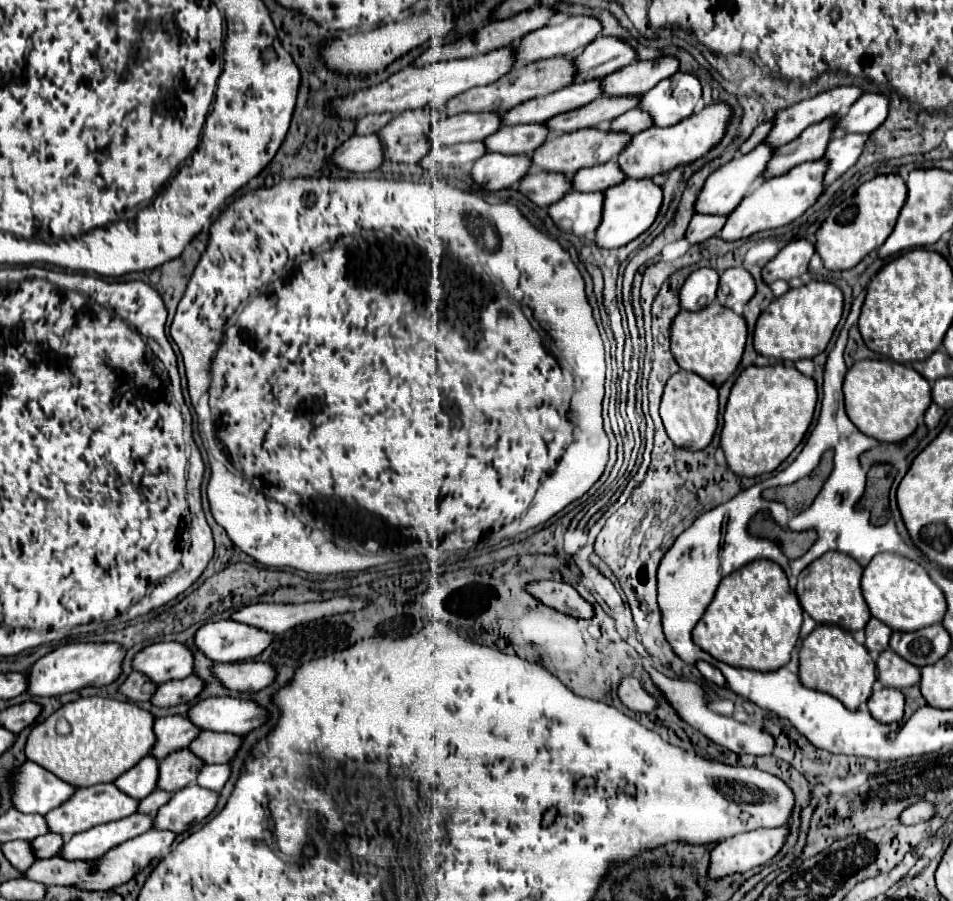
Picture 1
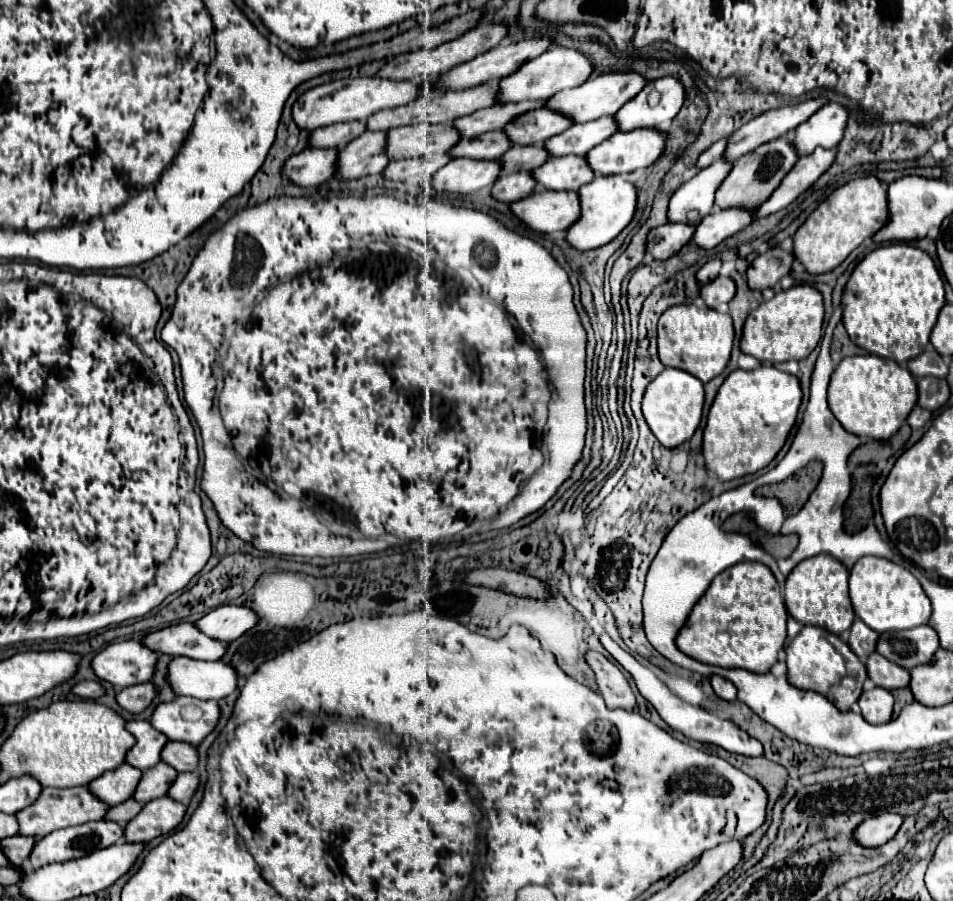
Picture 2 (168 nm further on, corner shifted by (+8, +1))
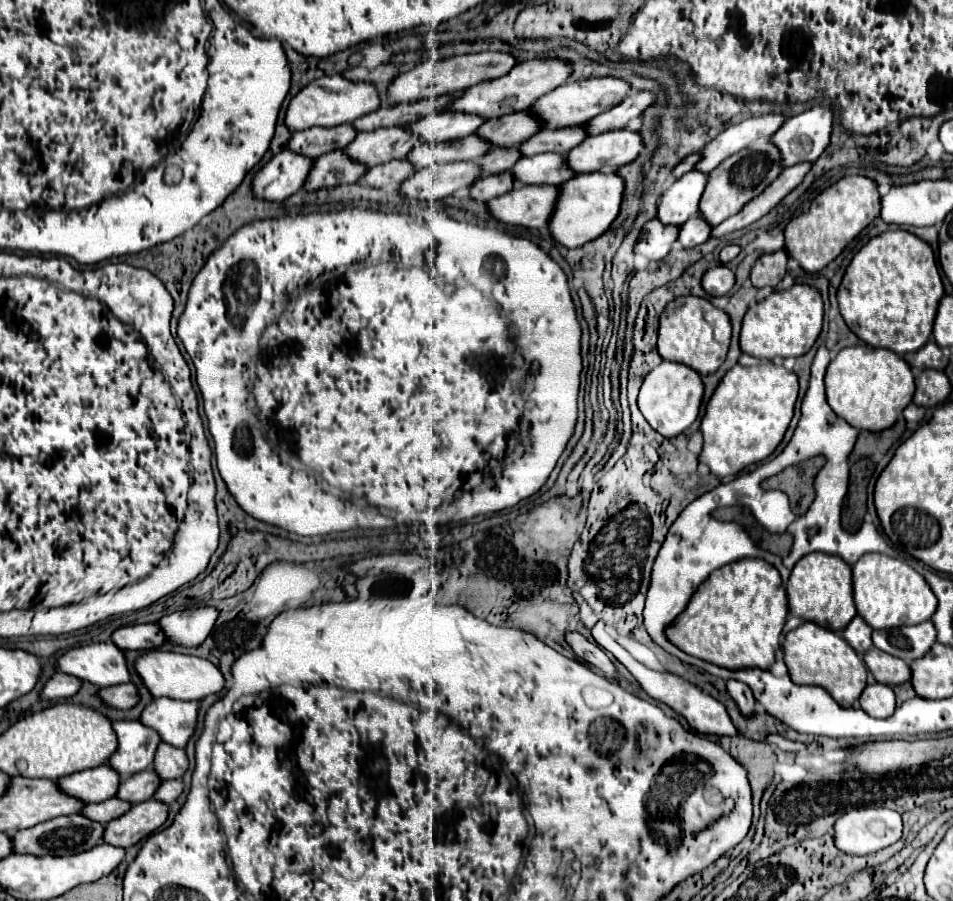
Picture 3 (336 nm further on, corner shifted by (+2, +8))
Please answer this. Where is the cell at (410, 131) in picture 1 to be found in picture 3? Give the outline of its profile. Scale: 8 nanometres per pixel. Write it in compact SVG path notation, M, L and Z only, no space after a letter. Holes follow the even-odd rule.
M328 152L312 162L312 168L304 182L304 190L316 192L320 188L354 184L358 182L358 176L364 176L366 170L368 168L360 168L360 164L352 164L352 160L344 160L340 152Z

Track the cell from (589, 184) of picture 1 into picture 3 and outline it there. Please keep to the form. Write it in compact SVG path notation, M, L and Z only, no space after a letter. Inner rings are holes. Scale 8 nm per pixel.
M540 154L532 158L520 158L512 168L514 182L522 184L562 184L574 172L568 168L564 156Z

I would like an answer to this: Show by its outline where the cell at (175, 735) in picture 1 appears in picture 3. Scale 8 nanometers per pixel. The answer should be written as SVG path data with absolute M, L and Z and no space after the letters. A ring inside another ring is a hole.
M138 720L112 722L118 746L108 758L108 766L116 770L122 778L136 772L148 770L152 766L152 756L160 744L160 736L150 728L144 728Z

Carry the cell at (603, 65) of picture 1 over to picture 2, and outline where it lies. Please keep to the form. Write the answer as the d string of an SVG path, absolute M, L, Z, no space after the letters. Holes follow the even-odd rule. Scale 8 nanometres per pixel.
M554 47L540 57L524 63L514 75L500 81L500 97L498 103L518 103L524 99L550 99L552 95L582 85L594 71L594 63L580 49L570 47Z

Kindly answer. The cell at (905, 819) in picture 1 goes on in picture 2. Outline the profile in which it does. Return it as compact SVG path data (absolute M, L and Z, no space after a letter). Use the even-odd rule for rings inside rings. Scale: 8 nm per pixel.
M880 813L870 819L866 819L858 831L854 831L854 837L864 845L864 847L880 847L882 843L890 841L894 833L900 829L904 823L904 815L898 813Z

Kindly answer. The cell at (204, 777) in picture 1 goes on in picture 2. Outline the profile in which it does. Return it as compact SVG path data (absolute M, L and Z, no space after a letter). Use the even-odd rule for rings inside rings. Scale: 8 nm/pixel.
M178 773L178 777L172 783L168 795L174 797L176 801L188 803L194 797L194 793L198 791L198 785L200 785L200 775L198 773Z

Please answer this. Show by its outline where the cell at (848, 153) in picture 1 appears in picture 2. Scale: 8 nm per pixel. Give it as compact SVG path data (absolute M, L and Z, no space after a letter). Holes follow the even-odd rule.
M818 147L814 153L800 157L798 163L794 165L794 171L790 171L790 175L782 179L774 195L770 195L770 199L762 207L758 207L758 217L766 217L788 207L798 195L810 189L832 167L832 163L836 161L836 153L838 153L836 147L832 149Z

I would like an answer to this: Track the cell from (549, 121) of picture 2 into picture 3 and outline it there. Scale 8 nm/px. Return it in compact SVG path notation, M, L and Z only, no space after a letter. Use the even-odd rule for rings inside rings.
M516 112L508 116L500 116L496 120L486 120L476 134L490 142L492 146L500 148L516 148L520 142L524 142L528 136L536 134L540 130L540 122L534 116L528 116L528 112Z

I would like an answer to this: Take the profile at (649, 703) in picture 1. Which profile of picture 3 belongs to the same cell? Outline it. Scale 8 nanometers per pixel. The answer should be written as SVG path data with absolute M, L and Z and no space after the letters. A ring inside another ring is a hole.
M568 632L568 634L566 634L566 642L570 644L570 648L574 650L574 654L576 654L580 660L584 660L584 662L596 666L598 670L602 670L602 672L604 672L606 676L610 676L610 678L616 676L614 664L610 662L610 658L606 656L606 652L604 652L598 644L588 642L580 632Z

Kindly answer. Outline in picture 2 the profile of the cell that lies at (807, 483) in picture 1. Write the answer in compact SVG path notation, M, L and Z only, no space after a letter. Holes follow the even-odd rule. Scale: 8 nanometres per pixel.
M810 461L804 469L800 469L792 477L788 477L784 483L774 483L774 485L762 487L762 493L776 497L784 507L784 515L790 517L802 509L802 505L806 503L810 493L816 489L820 475L822 475L822 463Z

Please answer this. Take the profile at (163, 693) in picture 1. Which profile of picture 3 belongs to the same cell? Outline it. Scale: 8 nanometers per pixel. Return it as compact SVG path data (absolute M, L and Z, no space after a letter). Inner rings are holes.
M118 684L118 686L108 686L98 690L98 698L116 708L116 710L128 710L138 702L138 690L134 684Z

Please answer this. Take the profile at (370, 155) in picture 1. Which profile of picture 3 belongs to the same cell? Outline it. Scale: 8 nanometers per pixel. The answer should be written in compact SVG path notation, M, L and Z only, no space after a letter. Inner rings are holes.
M282 150L254 174L252 196L268 202L286 200L304 186L308 166L312 166L312 160L306 156L296 156L294 152Z

